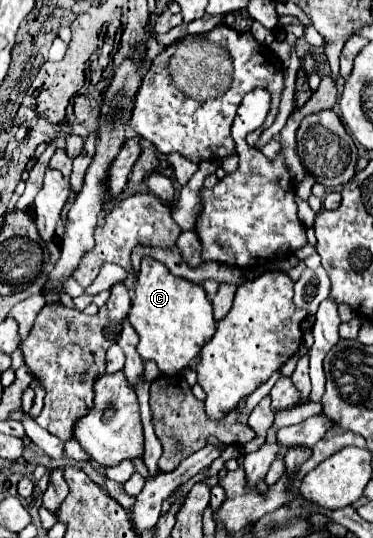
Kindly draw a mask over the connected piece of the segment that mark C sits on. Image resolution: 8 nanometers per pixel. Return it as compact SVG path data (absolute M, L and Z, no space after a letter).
M150 257L142 259L128 319L140 335L138 355L144 361L156 361L164 375L176 375L184 369L216 331L212 305L208 303L202 285L172 275L162 263Z

